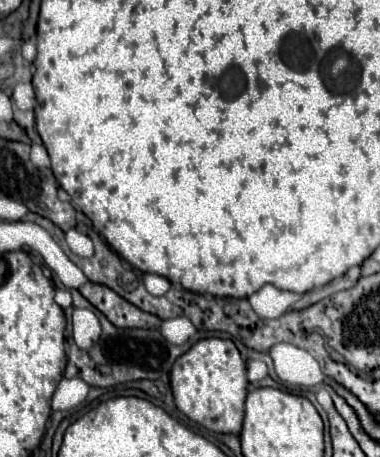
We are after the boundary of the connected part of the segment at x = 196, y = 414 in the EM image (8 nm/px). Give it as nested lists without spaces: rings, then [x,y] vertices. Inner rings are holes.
[[[203,338],[175,360],[171,368],[171,390],[177,408],[197,424],[213,432],[239,434],[247,398],[245,360],[237,346],[225,338]]]

